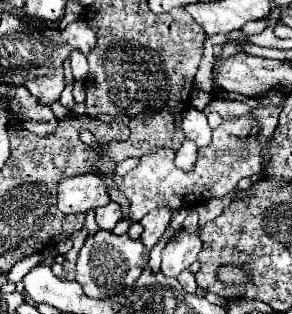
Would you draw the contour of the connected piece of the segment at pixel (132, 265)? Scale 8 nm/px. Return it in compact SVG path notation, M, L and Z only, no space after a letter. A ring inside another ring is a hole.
M98 230L88 236L82 250L76 258L76 282L84 288L84 294L90 298L110 298L120 294L120 290L134 286L148 262L148 248L142 240L132 240L128 234L116 236L108 230Z

